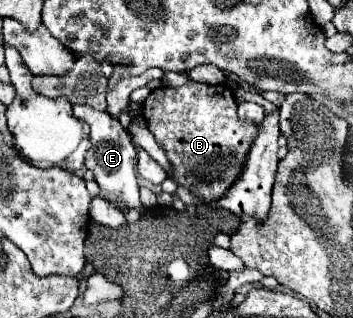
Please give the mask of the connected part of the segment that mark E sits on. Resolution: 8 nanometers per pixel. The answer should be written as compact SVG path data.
M74 105L74 117L88 123L90 127L90 141L92 141L92 149L86 155L86 167L92 169L96 183L100 185L100 189L112 193L114 197L120 199L120 205L126 209L138 207L140 197L138 197L138 177L136 177L136 163L138 163L138 155L136 155L136 147L128 135L128 131L120 125L118 119L110 117L104 111L96 111L90 109L88 105Z

